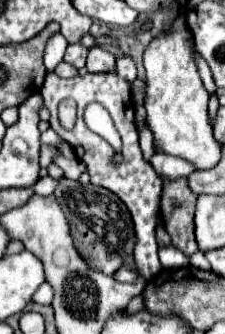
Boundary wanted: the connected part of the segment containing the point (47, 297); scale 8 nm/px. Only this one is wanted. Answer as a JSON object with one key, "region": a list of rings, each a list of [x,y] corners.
{"region":[[[42,283],[42,287],[38,287],[38,291],[34,293],[34,301],[42,303],[42,305],[50,305],[52,297],[54,297],[54,291],[48,283]]]}

